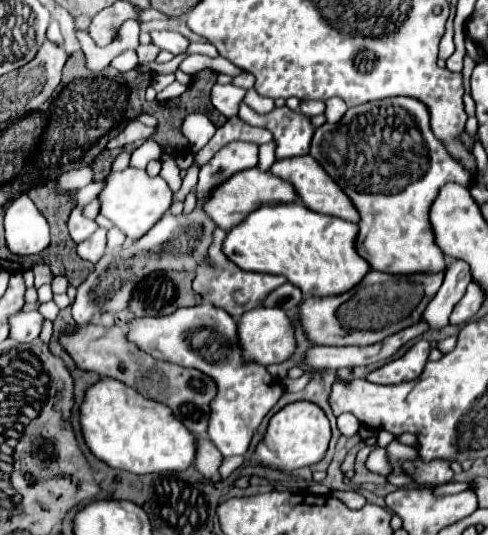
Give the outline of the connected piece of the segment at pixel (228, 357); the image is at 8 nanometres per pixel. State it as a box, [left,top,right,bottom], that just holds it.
[127,304,283,456]

